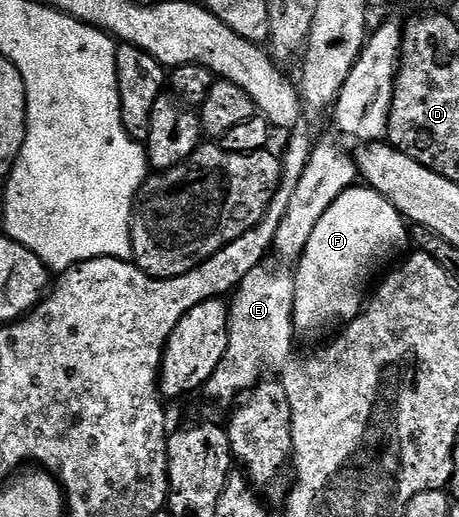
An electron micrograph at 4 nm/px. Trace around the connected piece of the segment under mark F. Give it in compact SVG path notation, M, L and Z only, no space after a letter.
M368 185L349 187L333 202L331 209L319 217L319 225L315 225L307 249L296 260L296 334L301 339L313 339L324 331L336 332L360 315L367 302L367 292L374 282L373 274L380 267L388 268L396 255L404 256L410 250L408 247L411 247L411 231L395 205Z

